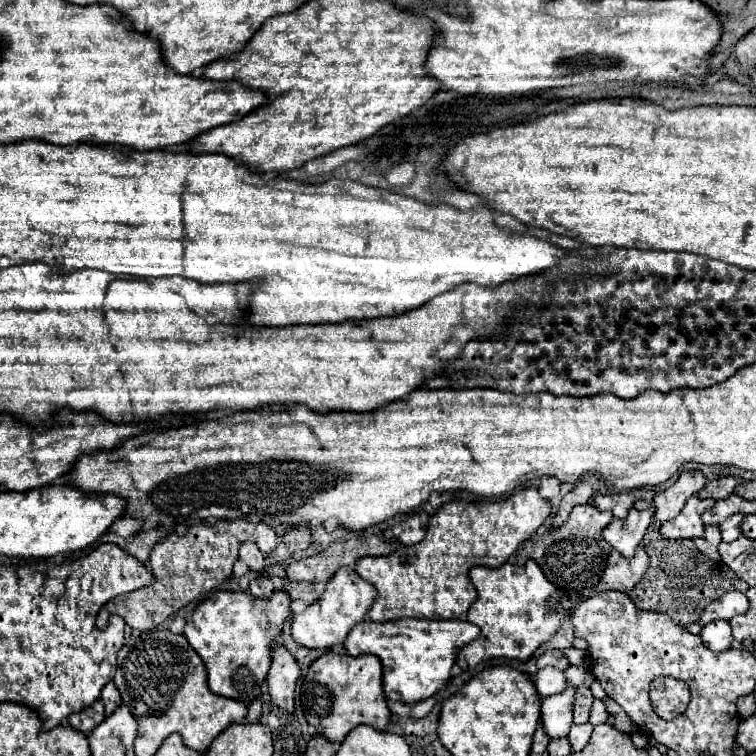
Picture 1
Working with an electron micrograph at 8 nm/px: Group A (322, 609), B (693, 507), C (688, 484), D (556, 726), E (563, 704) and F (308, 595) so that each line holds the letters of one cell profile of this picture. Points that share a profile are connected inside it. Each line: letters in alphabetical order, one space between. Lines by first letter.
A
B
C
D E
F

